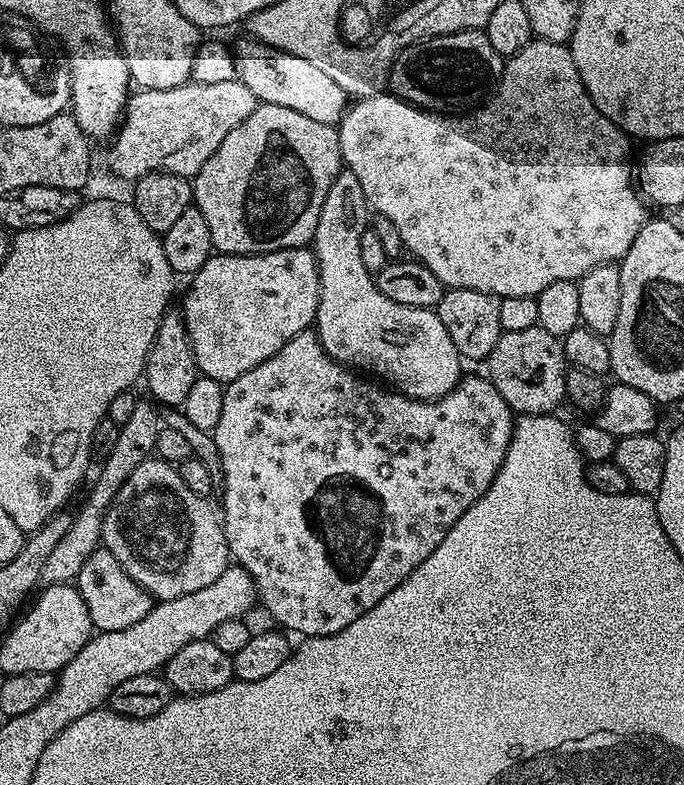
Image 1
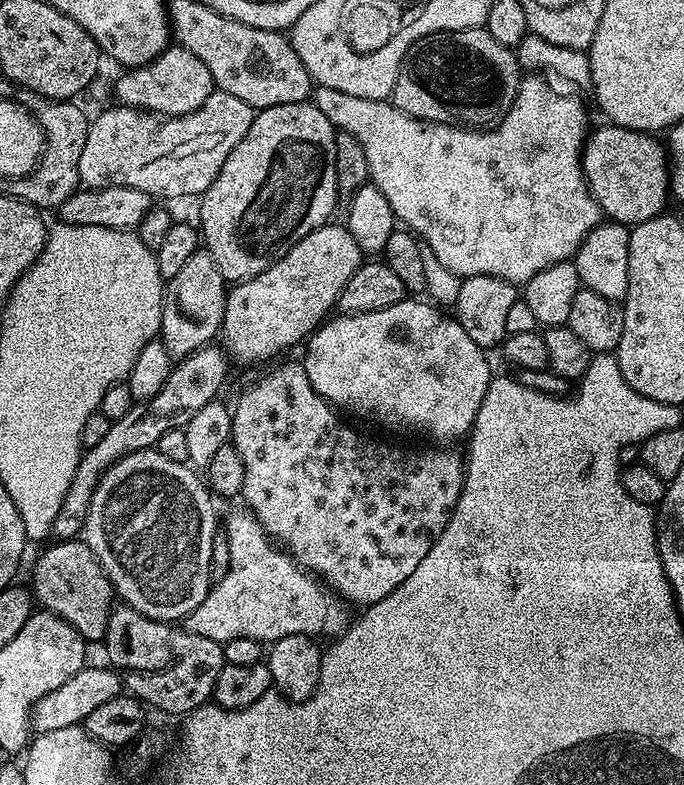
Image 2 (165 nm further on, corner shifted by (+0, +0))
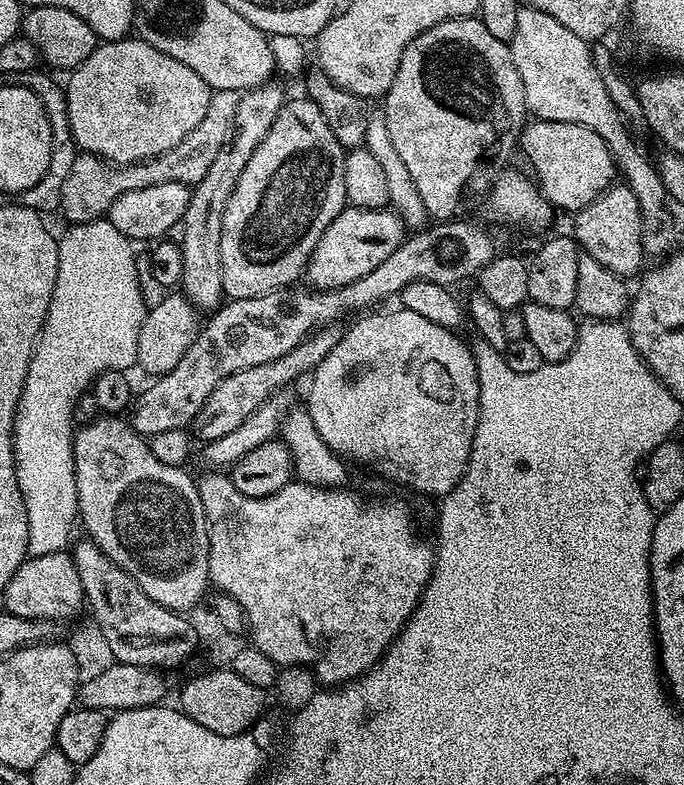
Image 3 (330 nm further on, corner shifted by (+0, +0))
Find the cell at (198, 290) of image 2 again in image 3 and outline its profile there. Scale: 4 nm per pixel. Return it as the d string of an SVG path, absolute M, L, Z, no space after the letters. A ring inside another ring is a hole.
M276 82L243 93L227 142L222 150L218 150L214 162L210 162L210 170L206 170L202 182L192 188L190 206L186 206L186 214L178 225L178 240L182 250L179 287L198 310L215 310L225 299L222 286L222 218L226 214L226 202L230 202L230 194L234 194L234 186L238 186L238 178L242 178L246 162L250 162L250 154L254 154L254 150L258 150L258 142L270 134L270 126L274 126L274 118L278 118L285 103L286 95Z

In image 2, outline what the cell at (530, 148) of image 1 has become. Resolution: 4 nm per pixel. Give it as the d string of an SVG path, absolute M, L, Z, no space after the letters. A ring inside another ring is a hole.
M540 74L525 75L520 81L520 89L516 91L516 97L508 113L500 119L499 124L487 130L473 130L455 124L435 124L429 120L419 120L398 110L396 105L388 100L363 100L354 98L354 94L342 94L338 90L329 88L317 87L314 92L314 103L318 106L318 110L322 110L322 114L326 114L326 118L330 118L333 128L348 132L357 140L366 158L370 183L378 186L382 194L386 194L386 202L390 202L390 210L394 210L397 221L407 231L419 237L423 244L430 246L430 250L434 250L434 258L438 258L438 262L442 262L446 270L461 278L493 276L523 286L530 278L534 278L534 274L538 274L538 270L546 270L546 266L554 266L563 260L572 260L586 234L590 234L590 230L602 220L598 202L592 197L592 191L584 181L582 149L590 131L588 116L584 113L584 104L564 92L555 92L544 80L547 79Z

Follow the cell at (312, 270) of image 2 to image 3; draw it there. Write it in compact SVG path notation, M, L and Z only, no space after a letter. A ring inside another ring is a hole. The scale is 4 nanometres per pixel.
M345 207L338 218L326 226L322 238L318 238L318 246L314 246L314 254L308 259L306 280L316 290L341 288L350 282L358 282L358 278L370 274L374 266L390 258L405 238L404 221L395 212L384 208Z

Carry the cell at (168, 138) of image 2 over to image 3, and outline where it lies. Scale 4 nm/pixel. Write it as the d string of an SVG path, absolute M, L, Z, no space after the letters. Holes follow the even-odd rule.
M234 90L213 91L210 106L206 110L206 118L186 134L186 138L174 150L146 160L142 164L126 164L117 166L93 156L91 152L80 152L74 158L74 166L70 166L70 174L66 174L66 183L62 186L62 198L59 211L64 212L69 225L85 224L91 220L101 219L110 210L112 203L124 192L138 190L142 186L154 186L162 182L182 182L195 186L202 182L206 170L210 170L210 162L218 155L218 150L228 140L234 122L234 114L238 110L241 93Z

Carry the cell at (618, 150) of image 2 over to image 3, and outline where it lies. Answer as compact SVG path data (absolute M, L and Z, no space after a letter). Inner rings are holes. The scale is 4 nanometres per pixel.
M533 119L525 123L519 137L518 148L528 159L536 187L548 199L553 209L565 208L569 214L582 211L594 198L612 187L618 173L610 150L594 130L574 122L550 122Z

